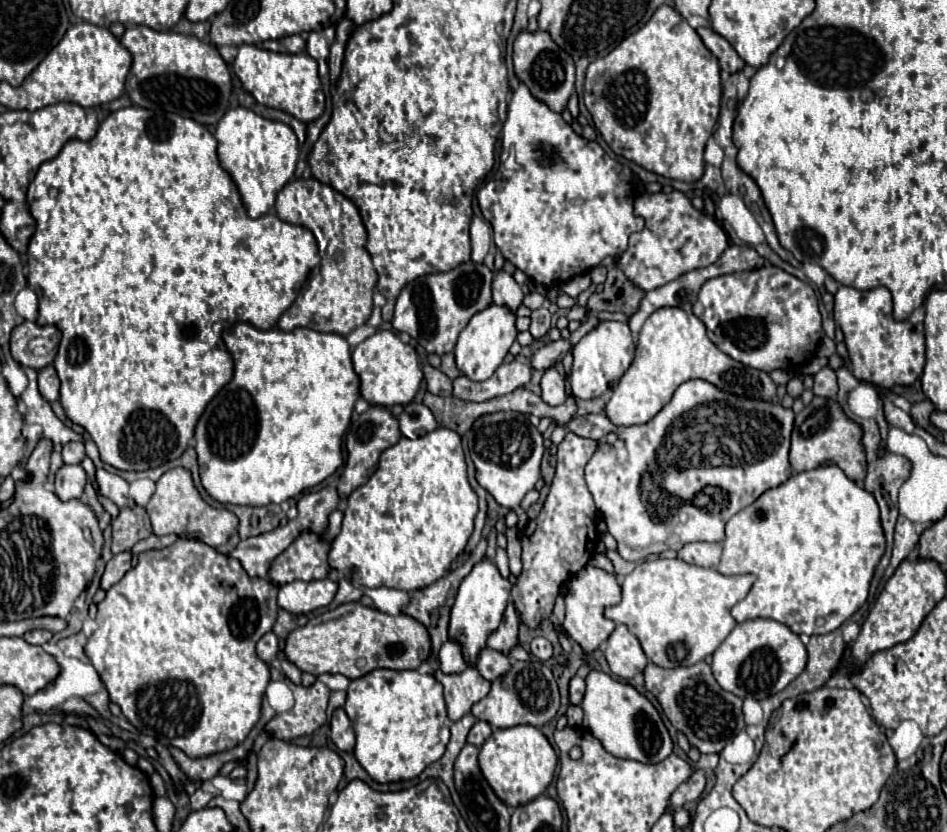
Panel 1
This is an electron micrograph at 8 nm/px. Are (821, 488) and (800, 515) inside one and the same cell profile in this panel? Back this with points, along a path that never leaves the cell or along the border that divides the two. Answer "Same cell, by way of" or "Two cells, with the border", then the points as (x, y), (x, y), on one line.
Same cell, by way of (804, 499)

